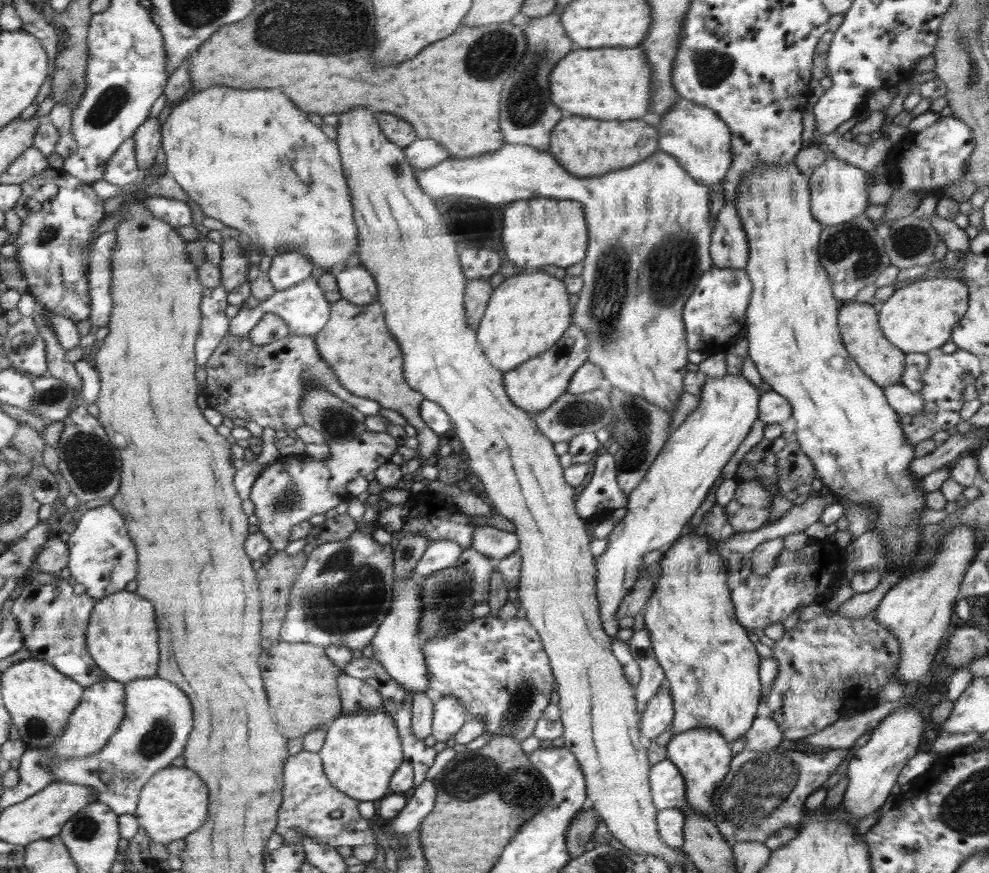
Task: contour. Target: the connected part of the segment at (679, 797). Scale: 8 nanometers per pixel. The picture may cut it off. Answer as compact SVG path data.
M667 758L652 766L649 773L653 802L659 812L670 808L680 809L686 800L685 778L677 764Z

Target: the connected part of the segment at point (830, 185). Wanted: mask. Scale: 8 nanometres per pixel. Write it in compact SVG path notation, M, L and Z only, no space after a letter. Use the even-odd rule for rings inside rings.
M838 157L826 160L809 177L810 206L814 218L821 222L822 228L845 224L865 214L871 204L868 201L868 183L865 170Z

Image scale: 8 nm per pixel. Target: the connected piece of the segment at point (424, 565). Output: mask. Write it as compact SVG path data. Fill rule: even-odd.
M452 540L431 542L416 563L413 572L422 578L450 568L464 551L460 544Z

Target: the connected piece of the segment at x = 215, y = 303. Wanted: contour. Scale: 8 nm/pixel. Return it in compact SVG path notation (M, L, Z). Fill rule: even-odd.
M222 285L214 290L206 288L202 302L202 334L196 342L196 364L206 367L225 337L231 332L231 318L228 318L230 291Z

